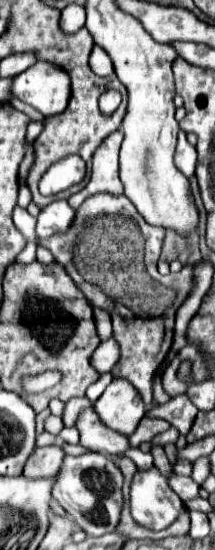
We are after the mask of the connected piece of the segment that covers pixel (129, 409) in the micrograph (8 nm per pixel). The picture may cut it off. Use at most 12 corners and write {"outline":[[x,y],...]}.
{"outline":[[113,378],[93,406],[105,426],[133,434],[145,416],[141,394]]}

